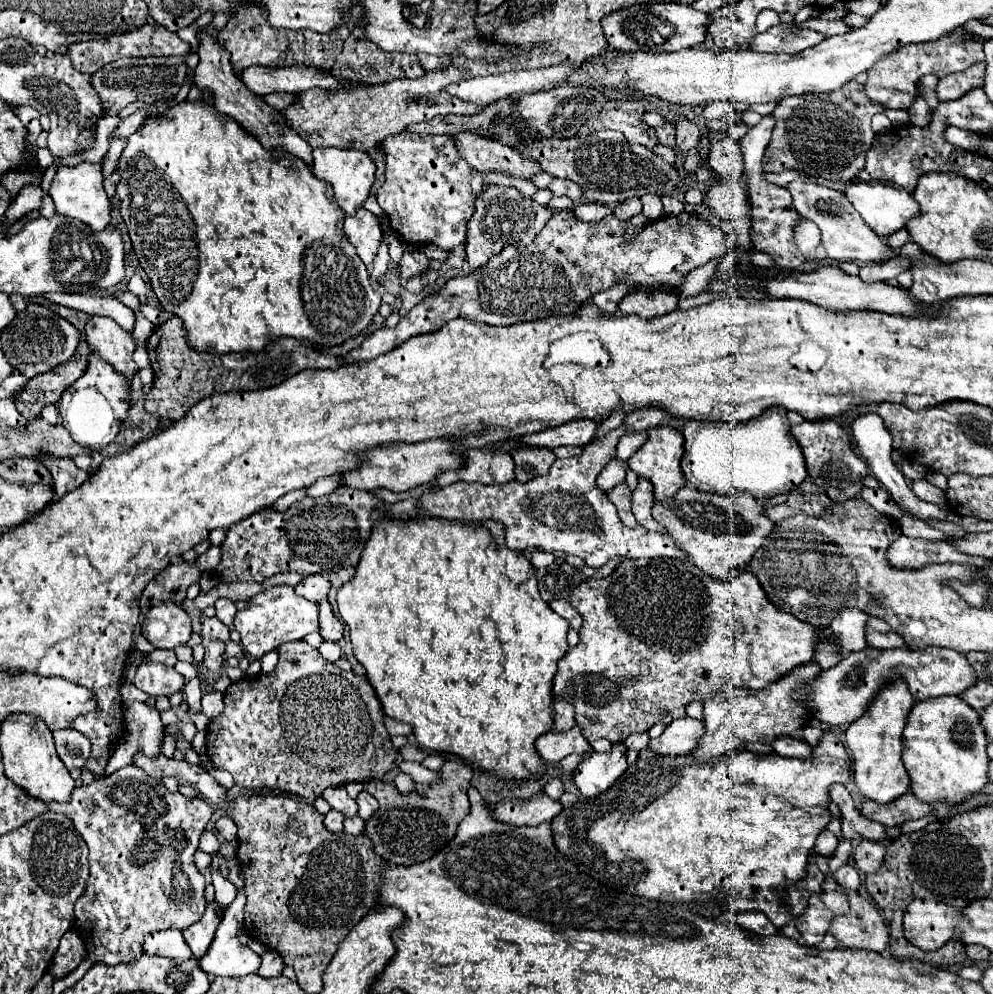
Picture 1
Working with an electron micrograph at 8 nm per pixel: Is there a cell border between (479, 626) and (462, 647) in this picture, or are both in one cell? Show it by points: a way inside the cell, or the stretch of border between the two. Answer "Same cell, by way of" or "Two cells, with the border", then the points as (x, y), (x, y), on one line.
Same cell, by way of (476, 638)

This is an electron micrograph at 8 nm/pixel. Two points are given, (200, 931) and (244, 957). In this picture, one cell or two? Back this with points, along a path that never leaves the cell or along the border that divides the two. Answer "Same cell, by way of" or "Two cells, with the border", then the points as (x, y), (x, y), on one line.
Two cells, with the border (198, 959), (207, 953), (211, 942), (213, 942), (217, 928), (222, 922), (223, 912)

